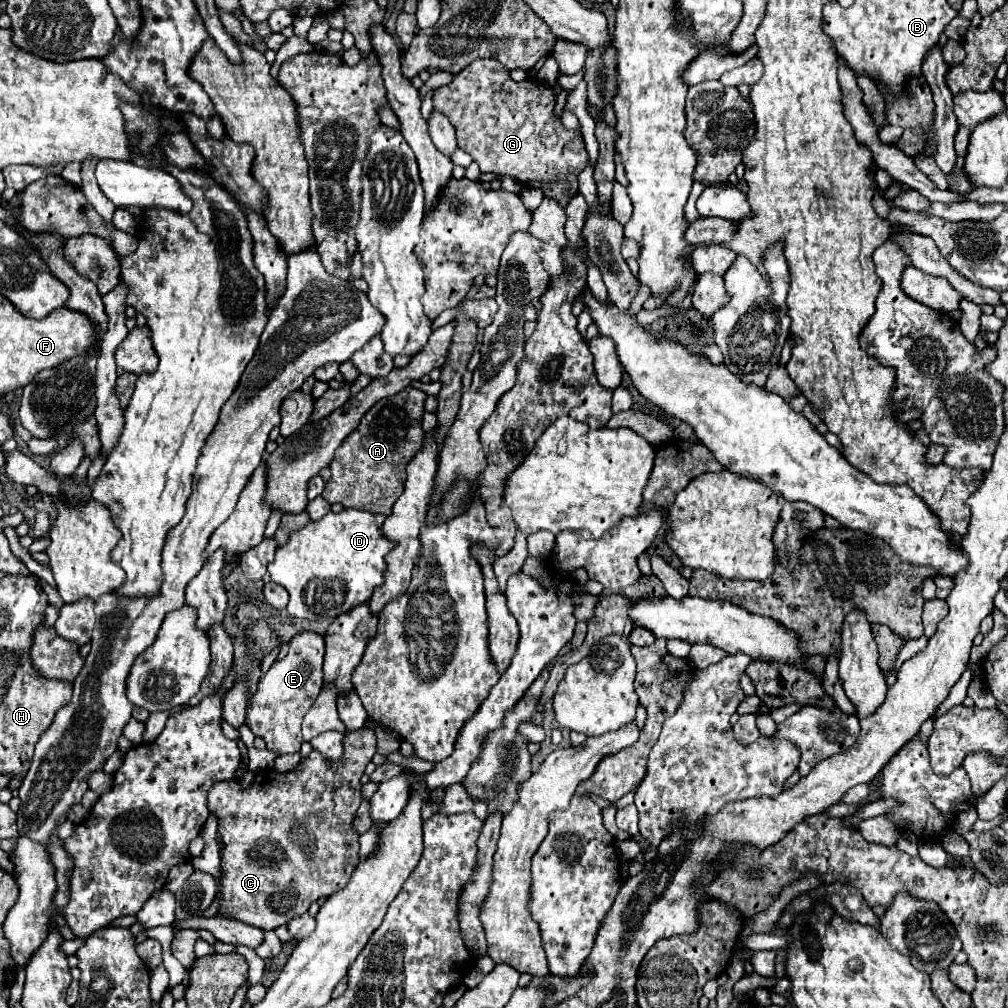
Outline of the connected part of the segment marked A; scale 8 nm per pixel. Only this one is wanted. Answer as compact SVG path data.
M406 386L394 396L388 396L360 420L360 426L342 442L330 462L332 478L326 482L322 498L330 504L340 502L344 508L390 514L394 502L404 490L406 466L424 446L422 414L426 392Z

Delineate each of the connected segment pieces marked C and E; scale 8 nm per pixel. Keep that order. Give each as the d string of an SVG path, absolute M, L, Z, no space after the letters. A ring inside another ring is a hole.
M360 728L360 730L354 730L354 732L346 734L346 738L344 738L344 756L340 758L340 762L326 760L322 754L312 750L308 758L304 758L294 770L290 770L286 774L276 772L272 768L266 768L266 770L258 772L254 782L248 788L240 788L238 780L224 780L224 782L218 782L216 786L212 786L212 790L208 794L208 808L210 808L210 812L214 812L218 816L218 832L222 836L222 844L224 844L224 848L220 850L220 854L222 854L220 884L224 888L224 900L222 900L222 908L220 908L222 916L248 922L248 924L252 924L256 928L262 928L262 930L274 930L278 926L286 926L294 916L300 916L300 914L308 912L310 904L316 902L318 898L322 898L322 896L328 898L330 894L340 892L348 884L348 878L352 876L352 870L360 862L360 858L358 858L358 836L360 834L352 824L354 816L356 816L356 810L358 810L358 806L362 802L362 782L360 782L360 778L364 774L366 764L372 760L374 754L376 754L376 734L374 734L374 730L372 728Z
M302 630L290 640L286 658L274 662L272 668L260 678L256 696L246 714L246 726L250 726L256 736L262 736L266 740L268 750L274 750L278 754L292 754L300 750L302 718L322 690L322 658L324 638L318 632Z

